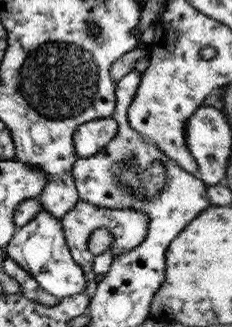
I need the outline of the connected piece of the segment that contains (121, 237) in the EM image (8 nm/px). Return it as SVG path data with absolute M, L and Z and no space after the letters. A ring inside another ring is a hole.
M81 200L60 219L60 222L62 223L62 230L67 247L70 249L70 254L75 263L78 263L83 268L85 279L89 282L98 279L93 271L94 255L88 250L88 239L94 229L107 228L112 233L114 237L114 242L112 243L114 257L141 245L148 232L148 217L140 211L97 207Z

